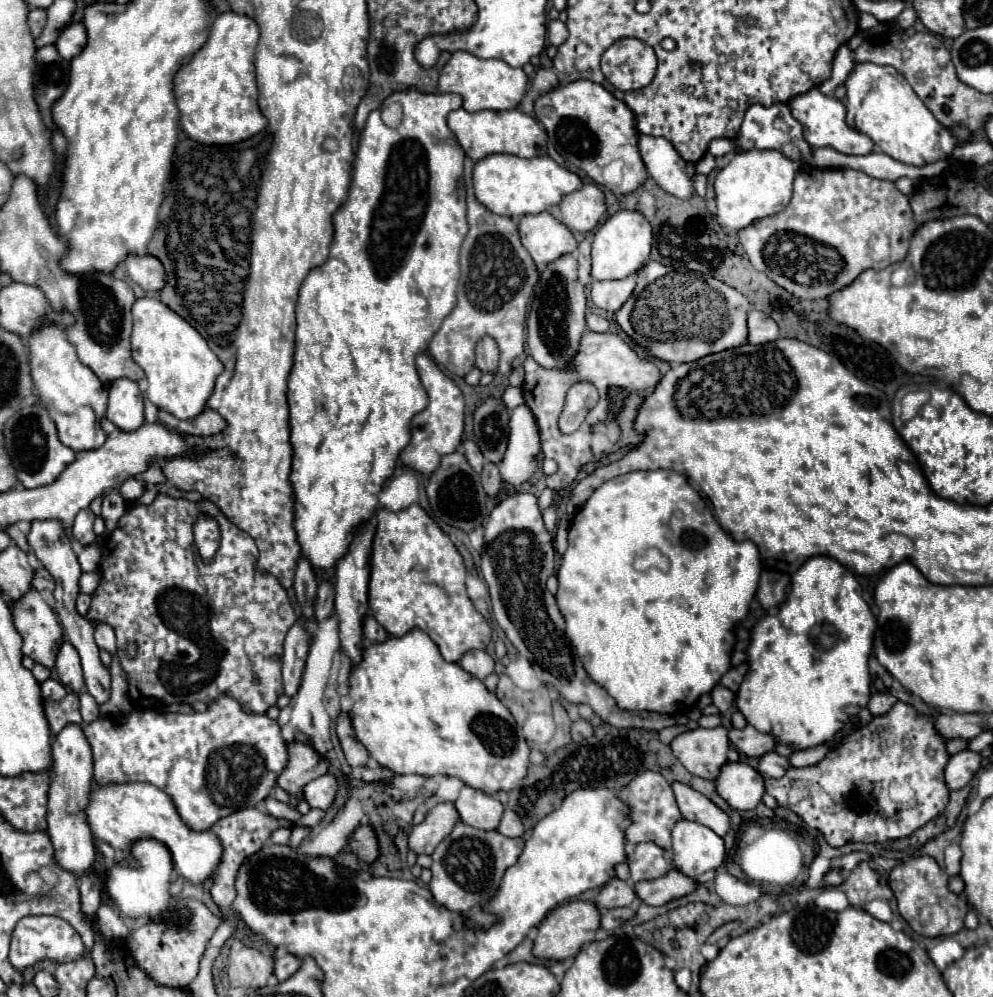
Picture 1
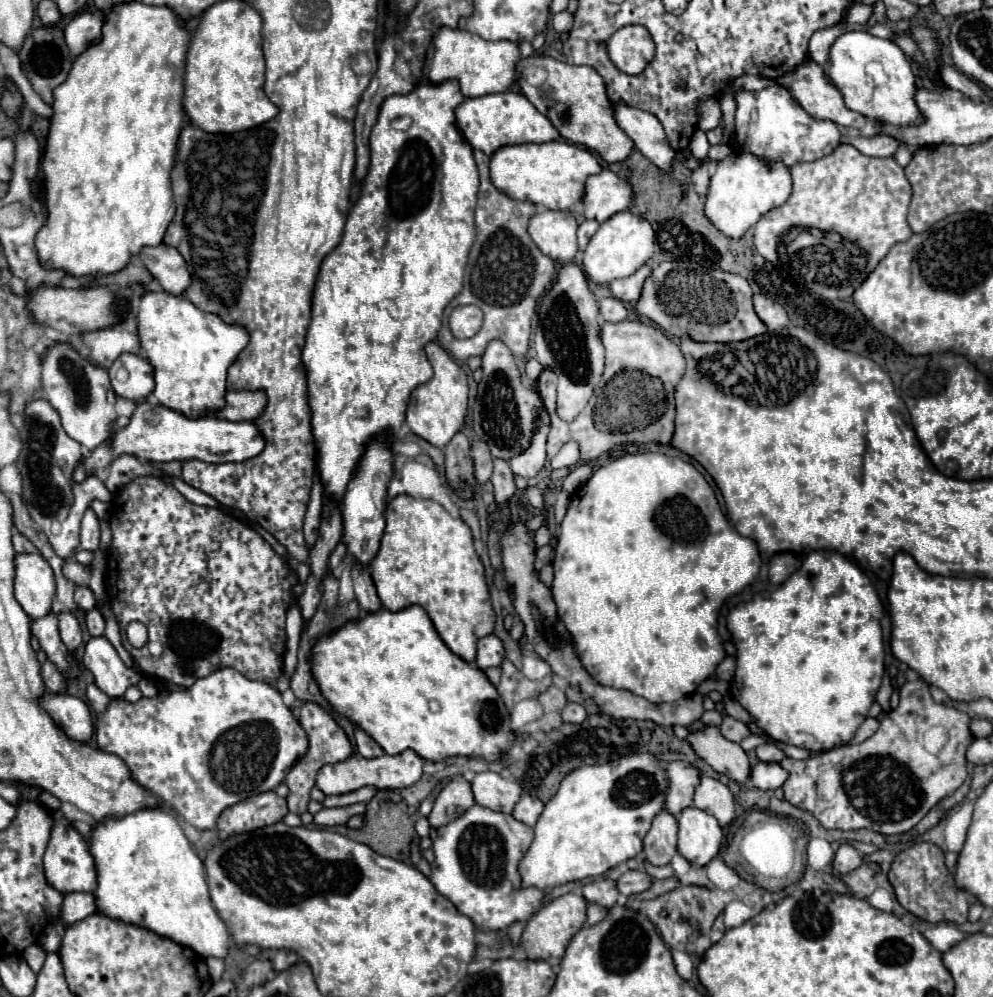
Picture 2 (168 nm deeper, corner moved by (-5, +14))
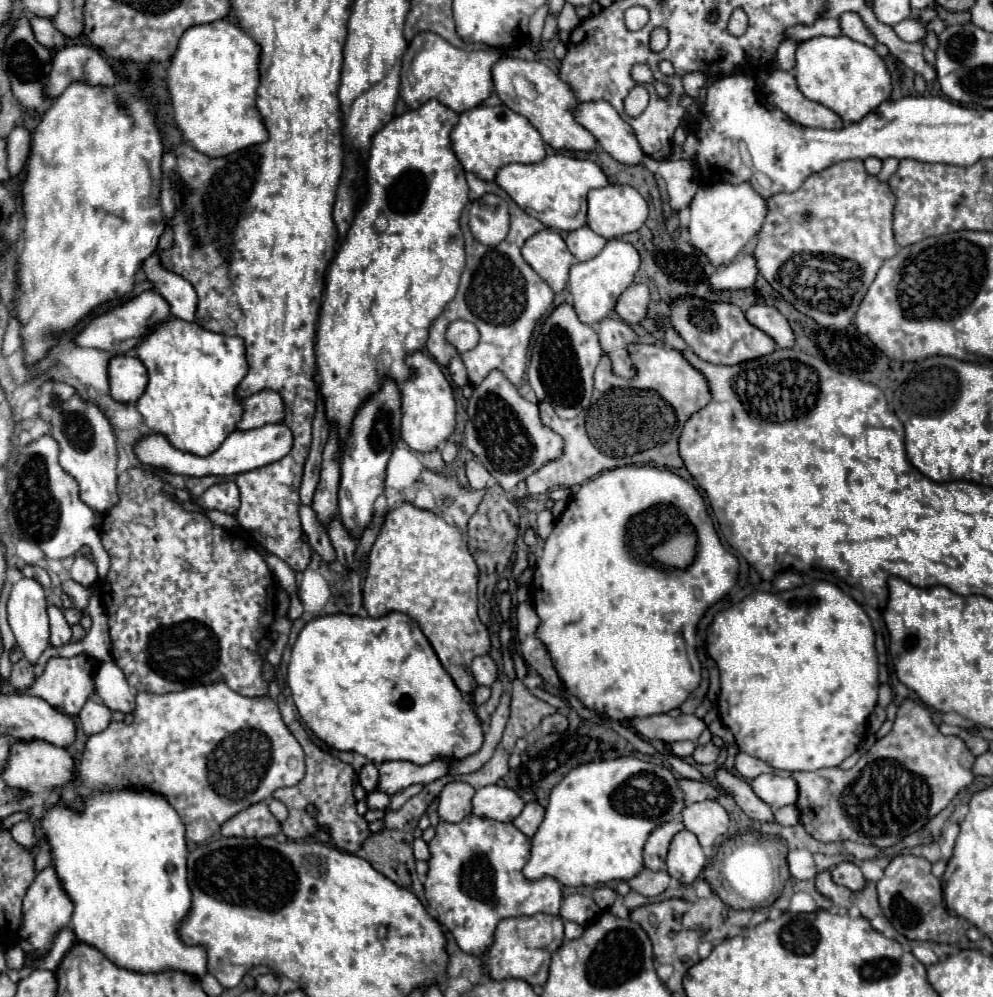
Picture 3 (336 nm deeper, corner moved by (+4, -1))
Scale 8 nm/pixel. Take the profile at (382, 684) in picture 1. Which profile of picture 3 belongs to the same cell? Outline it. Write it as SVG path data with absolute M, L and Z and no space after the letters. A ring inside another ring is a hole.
M389 612L381 618L331 614L311 620L291 650L287 682L307 728L331 748L357 752L373 764L409 760L425 766L437 758L467 758L483 744L481 720L473 706L453 684L417 622L401 612Z

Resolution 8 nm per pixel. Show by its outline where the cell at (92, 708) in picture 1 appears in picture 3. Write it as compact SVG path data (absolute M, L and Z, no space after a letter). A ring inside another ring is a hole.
M87 700L87 704L79 712L79 720L81 720L83 732L87 736L91 736L91 734L103 732L109 726L109 722L111 722L111 710L105 704L101 704L101 702Z

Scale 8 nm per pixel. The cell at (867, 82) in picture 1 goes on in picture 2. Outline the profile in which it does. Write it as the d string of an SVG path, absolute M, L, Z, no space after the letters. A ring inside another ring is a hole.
M866 31L842 33L830 47L826 77L842 93L848 109L858 111L872 121L874 117L894 121L894 125L910 125L910 121L918 121L918 109L914 109L914 73L908 57L890 39L880 39Z

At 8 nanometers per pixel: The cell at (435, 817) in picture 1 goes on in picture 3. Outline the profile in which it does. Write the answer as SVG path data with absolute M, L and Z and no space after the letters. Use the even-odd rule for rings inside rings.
M451 782L439 794L437 814L443 822L461 822L471 814L471 798L475 788L465 782Z

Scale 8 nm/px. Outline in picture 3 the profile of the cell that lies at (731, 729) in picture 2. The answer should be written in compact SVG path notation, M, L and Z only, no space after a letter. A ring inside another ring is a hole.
M709 742L709 744L697 746L695 752L693 752L693 758L695 758L699 764L711 764L711 762L717 762L719 754L721 754L721 748L715 746L713 742Z

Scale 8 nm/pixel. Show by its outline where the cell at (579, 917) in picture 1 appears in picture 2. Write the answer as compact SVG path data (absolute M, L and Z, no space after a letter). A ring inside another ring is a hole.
M562 895L550 903L546 903L536 915L532 915L526 921L526 927L522 931L522 949L528 959L546 961L550 957L562 957L566 945L570 943L570 937L582 927L586 921L586 901L582 901L582 895Z

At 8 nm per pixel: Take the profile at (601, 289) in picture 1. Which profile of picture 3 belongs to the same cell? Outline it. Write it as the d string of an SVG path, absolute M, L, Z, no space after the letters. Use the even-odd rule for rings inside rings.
M645 282L641 284L631 284L617 300L615 312L619 318L631 324L639 324L645 314L647 314L647 304L649 304L649 288Z

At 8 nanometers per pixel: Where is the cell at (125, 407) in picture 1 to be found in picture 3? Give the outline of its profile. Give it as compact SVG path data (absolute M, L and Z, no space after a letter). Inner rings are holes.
M113 356L109 362L111 396L123 404L135 404L147 388L147 370L137 358Z

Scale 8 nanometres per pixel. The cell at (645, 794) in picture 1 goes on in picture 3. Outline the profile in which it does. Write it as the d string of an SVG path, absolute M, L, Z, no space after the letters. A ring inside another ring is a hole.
M679 778L681 784L681 792L685 792L685 802L693 804L693 802L701 802L701 800L715 800L719 794L723 794L723 790L719 786L711 786L707 782L697 782L697 780L687 780L687 778Z

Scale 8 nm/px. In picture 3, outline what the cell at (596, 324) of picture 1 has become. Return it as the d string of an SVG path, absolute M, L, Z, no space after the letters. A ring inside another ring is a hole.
M605 318L597 324L597 334L603 350L613 360L613 372L619 376L633 376L635 370L627 356L627 346L637 340L635 332L619 318Z

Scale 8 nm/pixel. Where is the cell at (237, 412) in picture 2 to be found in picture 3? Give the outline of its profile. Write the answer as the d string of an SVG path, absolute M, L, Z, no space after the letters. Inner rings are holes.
M263 390L241 400L241 406L243 406L243 416L237 424L239 430L261 428L265 424L273 424L283 418L281 396L271 390Z

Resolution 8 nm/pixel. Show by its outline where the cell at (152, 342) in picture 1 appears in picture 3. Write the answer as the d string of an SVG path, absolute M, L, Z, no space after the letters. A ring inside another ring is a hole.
M169 318L149 330L143 342L137 344L137 358L145 364L149 372L147 390L137 400L137 410L143 414L149 430L165 434L175 448L193 452L197 456L207 456L215 452L241 420L241 404L235 396L235 388L247 372L243 340L237 336L209 332L197 322Z

